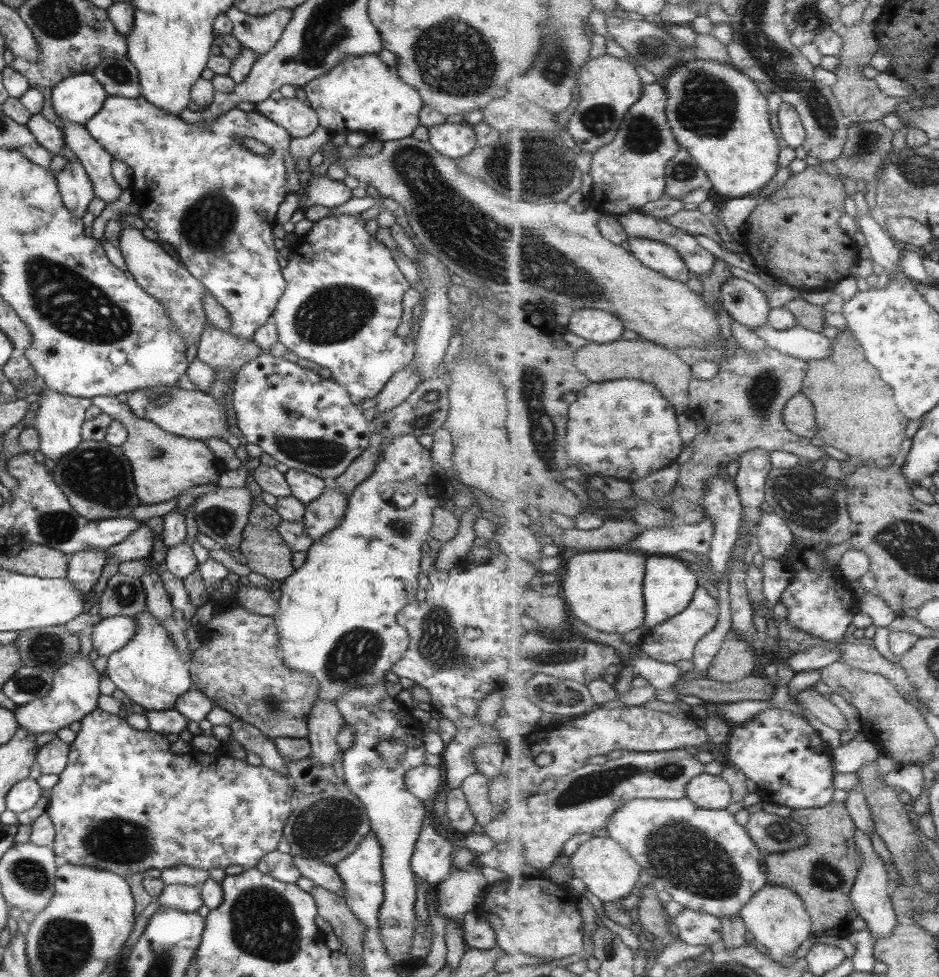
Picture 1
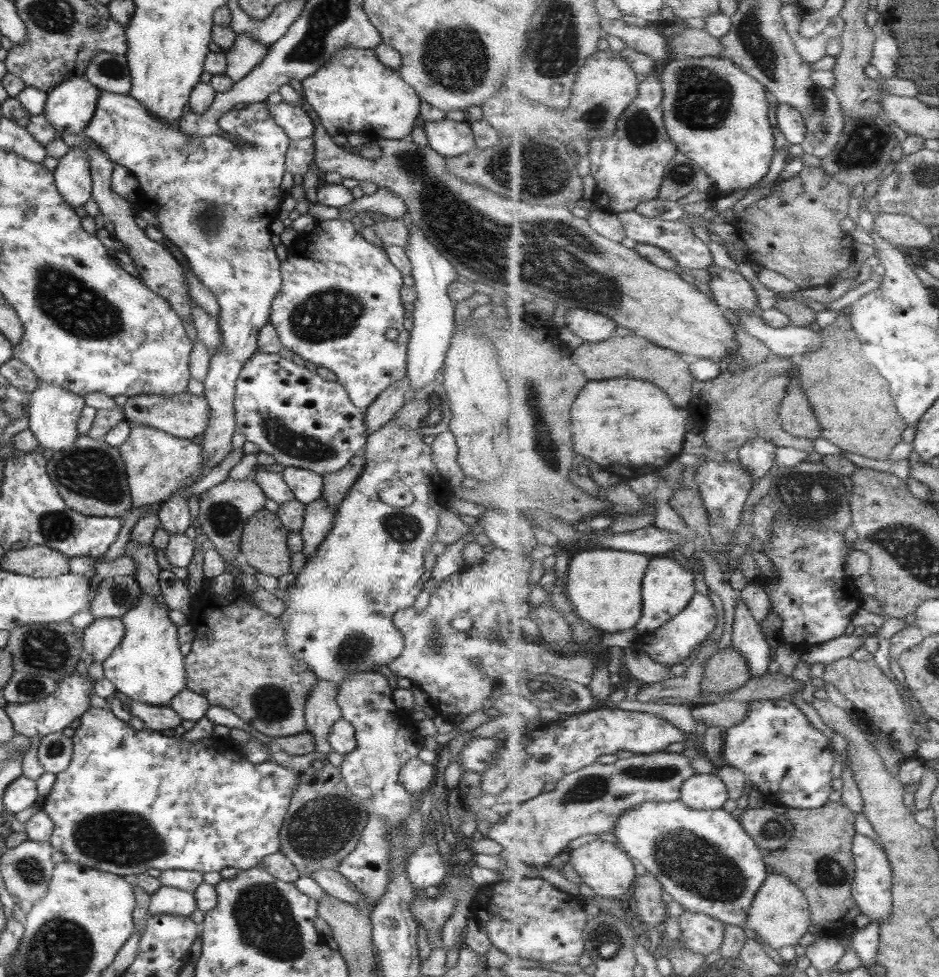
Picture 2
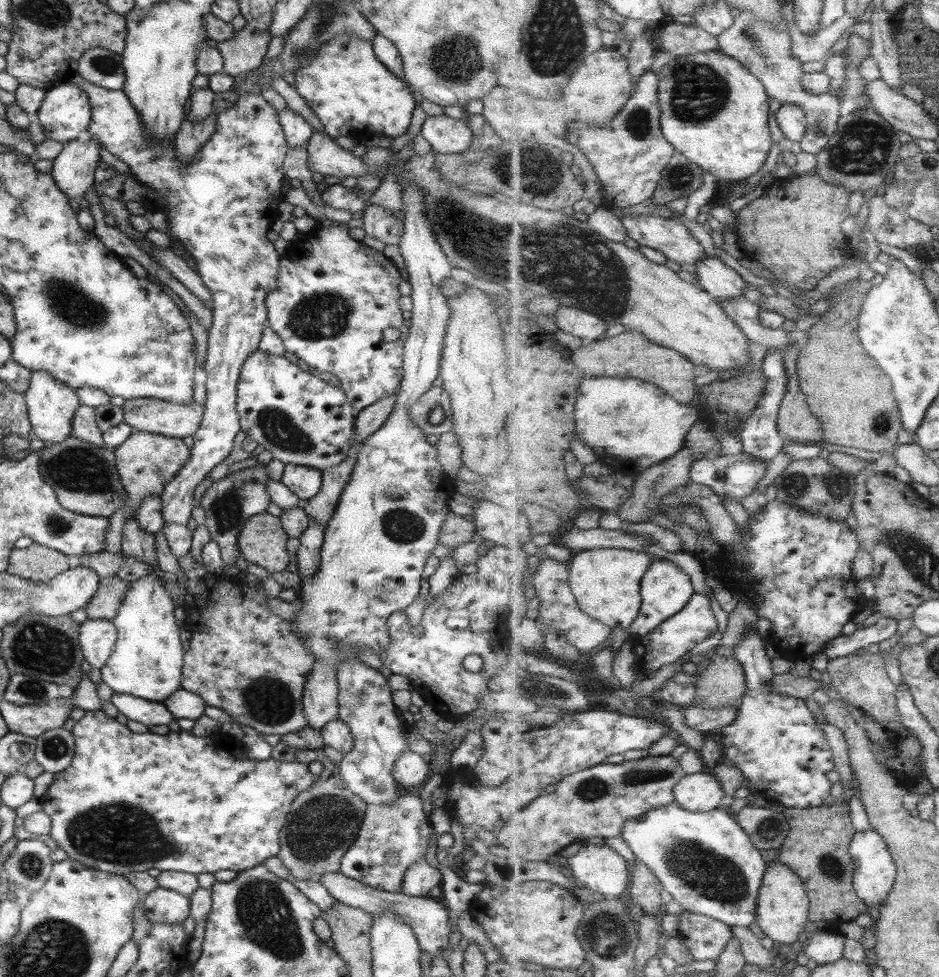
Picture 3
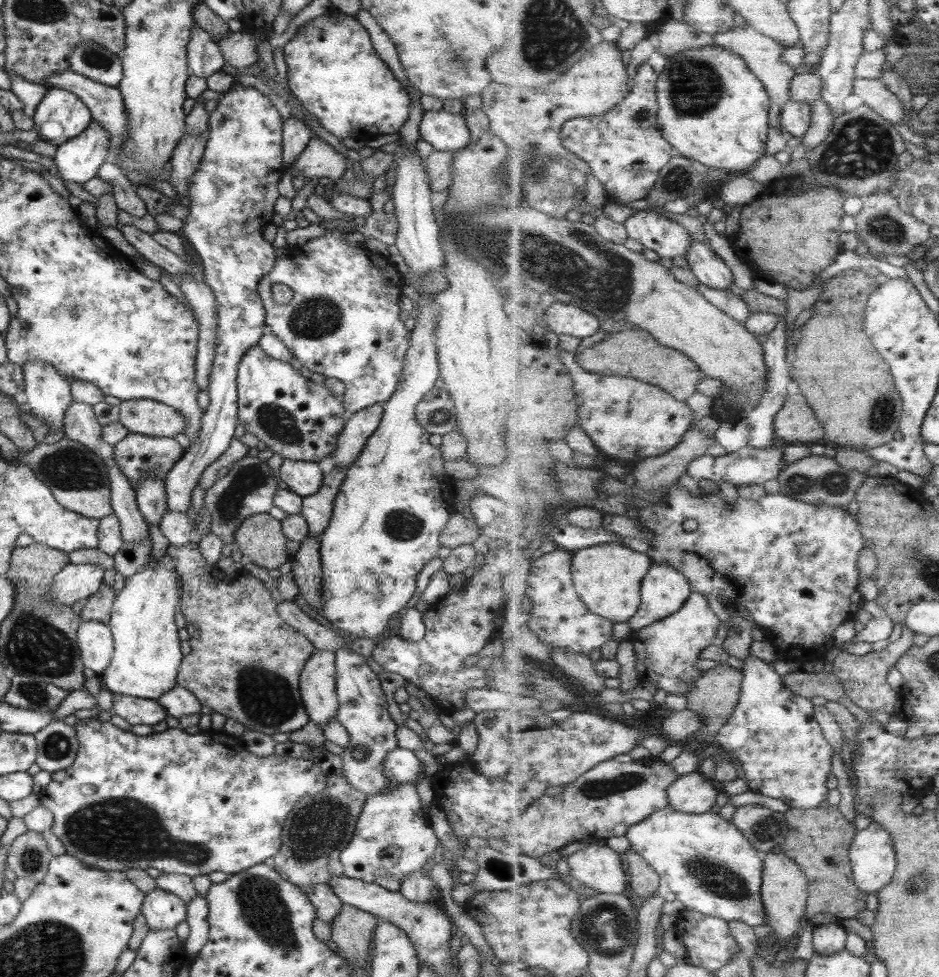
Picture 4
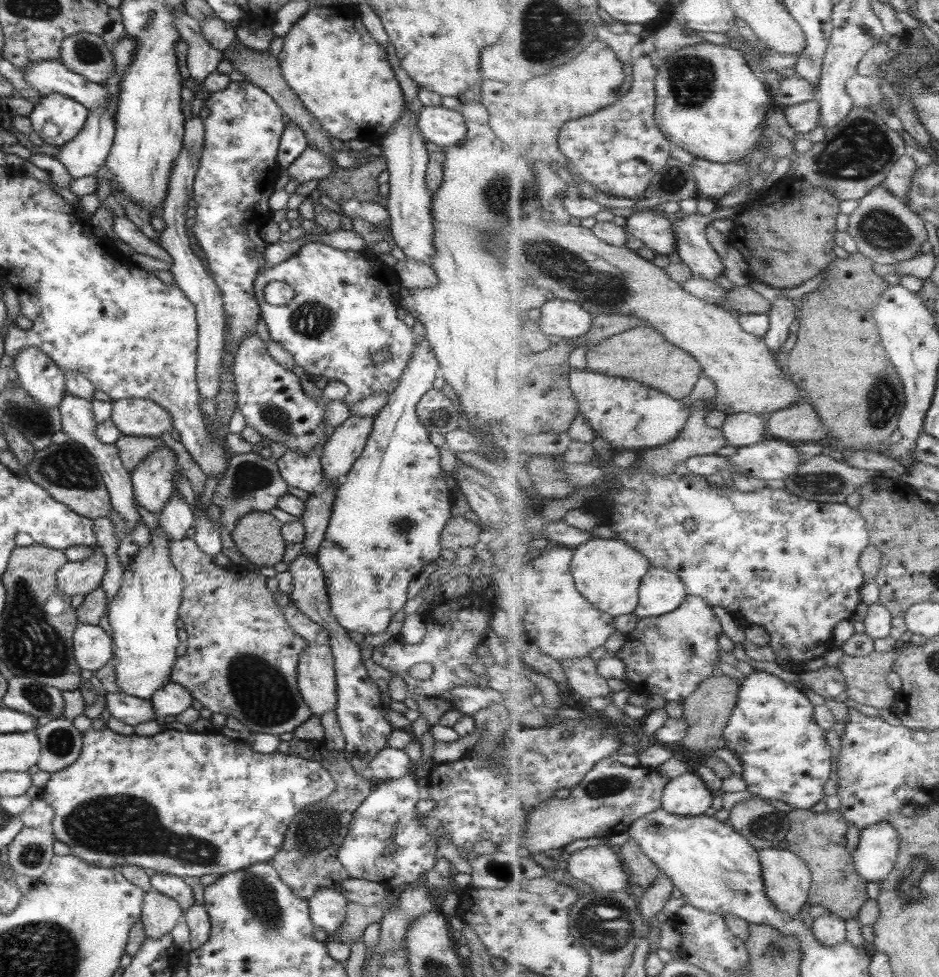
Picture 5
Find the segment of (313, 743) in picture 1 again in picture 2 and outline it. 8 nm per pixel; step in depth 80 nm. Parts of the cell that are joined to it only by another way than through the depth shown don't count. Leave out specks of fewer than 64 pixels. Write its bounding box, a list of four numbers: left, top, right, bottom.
[304,679,341,755]

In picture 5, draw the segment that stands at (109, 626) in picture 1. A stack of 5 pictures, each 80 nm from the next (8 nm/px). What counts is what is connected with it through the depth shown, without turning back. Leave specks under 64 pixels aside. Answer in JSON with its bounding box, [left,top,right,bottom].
[73,624,112,673]

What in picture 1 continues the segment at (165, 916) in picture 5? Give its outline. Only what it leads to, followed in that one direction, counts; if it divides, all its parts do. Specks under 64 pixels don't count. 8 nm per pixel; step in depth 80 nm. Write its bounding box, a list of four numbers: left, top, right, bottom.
[156,884,201,913]

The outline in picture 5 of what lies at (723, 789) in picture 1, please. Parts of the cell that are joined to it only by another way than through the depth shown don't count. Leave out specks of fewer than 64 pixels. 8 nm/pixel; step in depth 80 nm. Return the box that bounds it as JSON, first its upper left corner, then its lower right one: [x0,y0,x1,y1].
[662,771,713,816]

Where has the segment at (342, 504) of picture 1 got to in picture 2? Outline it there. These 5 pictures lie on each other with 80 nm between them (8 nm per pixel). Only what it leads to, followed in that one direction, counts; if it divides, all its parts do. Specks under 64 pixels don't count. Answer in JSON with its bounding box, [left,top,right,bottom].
[298,498,335,561]

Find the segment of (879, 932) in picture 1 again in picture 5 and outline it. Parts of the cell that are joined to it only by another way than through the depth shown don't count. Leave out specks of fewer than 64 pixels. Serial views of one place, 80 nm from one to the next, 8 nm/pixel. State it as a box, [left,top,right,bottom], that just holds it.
[852,821,900,884]

